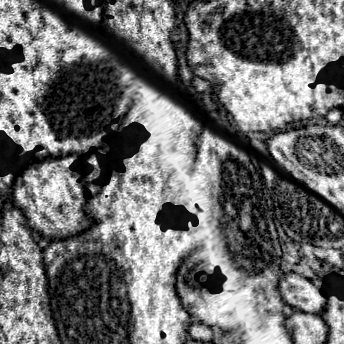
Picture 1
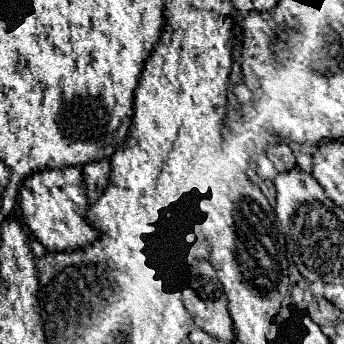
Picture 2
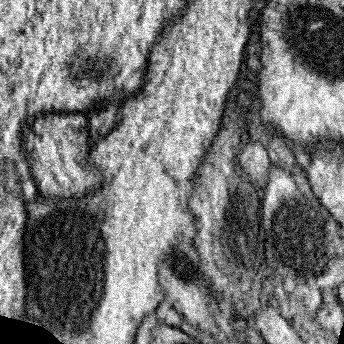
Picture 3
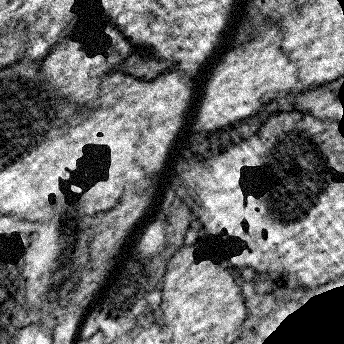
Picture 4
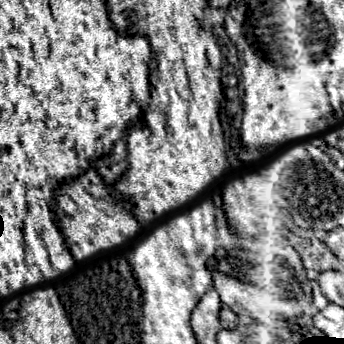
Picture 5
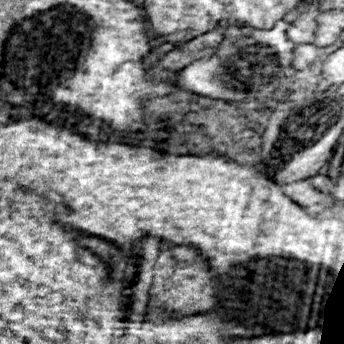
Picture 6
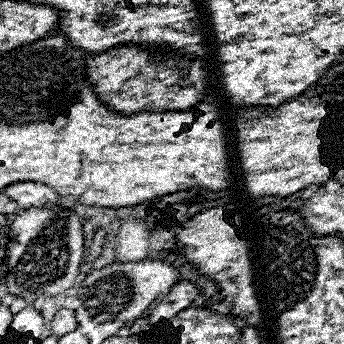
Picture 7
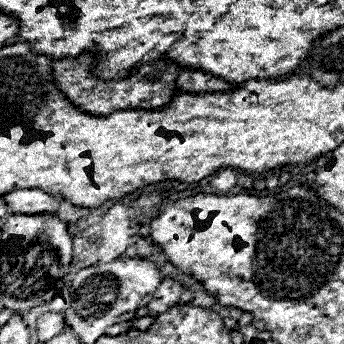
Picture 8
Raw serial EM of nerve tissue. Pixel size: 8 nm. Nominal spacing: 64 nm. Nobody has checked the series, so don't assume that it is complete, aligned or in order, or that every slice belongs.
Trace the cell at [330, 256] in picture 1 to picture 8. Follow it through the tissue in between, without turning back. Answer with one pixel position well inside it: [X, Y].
[47, 325]

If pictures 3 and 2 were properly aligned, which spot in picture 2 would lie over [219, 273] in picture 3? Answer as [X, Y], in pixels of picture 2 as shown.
[245, 290]

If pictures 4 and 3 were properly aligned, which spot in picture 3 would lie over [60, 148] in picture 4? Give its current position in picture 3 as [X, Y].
[121, 233]

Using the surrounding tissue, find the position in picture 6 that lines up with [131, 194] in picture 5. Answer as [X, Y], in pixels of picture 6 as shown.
[142, 244]

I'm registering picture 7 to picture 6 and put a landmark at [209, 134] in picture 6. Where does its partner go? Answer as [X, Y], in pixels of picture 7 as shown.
[140, 223]

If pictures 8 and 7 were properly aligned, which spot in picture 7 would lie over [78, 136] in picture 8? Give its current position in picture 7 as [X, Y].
[97, 136]

